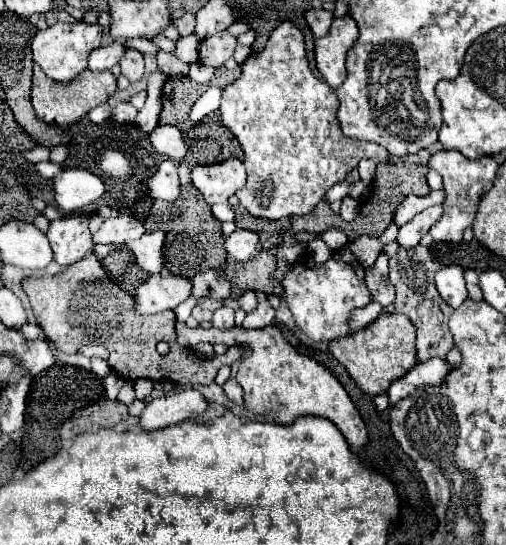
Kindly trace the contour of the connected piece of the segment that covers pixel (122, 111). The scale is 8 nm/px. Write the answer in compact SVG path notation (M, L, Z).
M126 101L116 103L116 107L114 107L114 121L118 121L118 123L132 123L136 113L138 113L138 109L132 103L126 103Z

